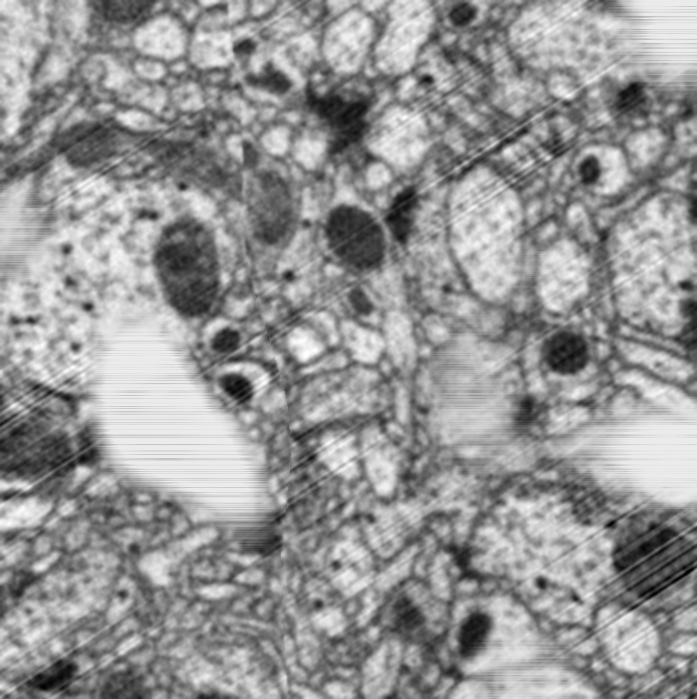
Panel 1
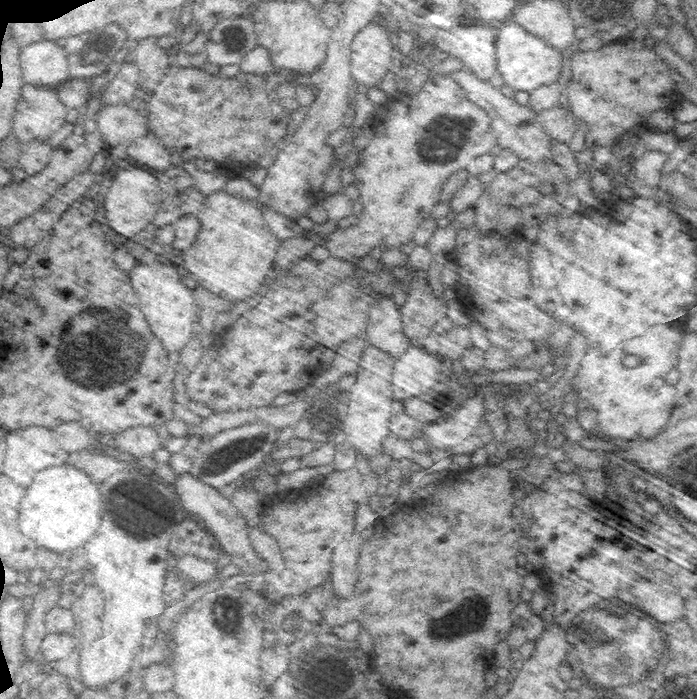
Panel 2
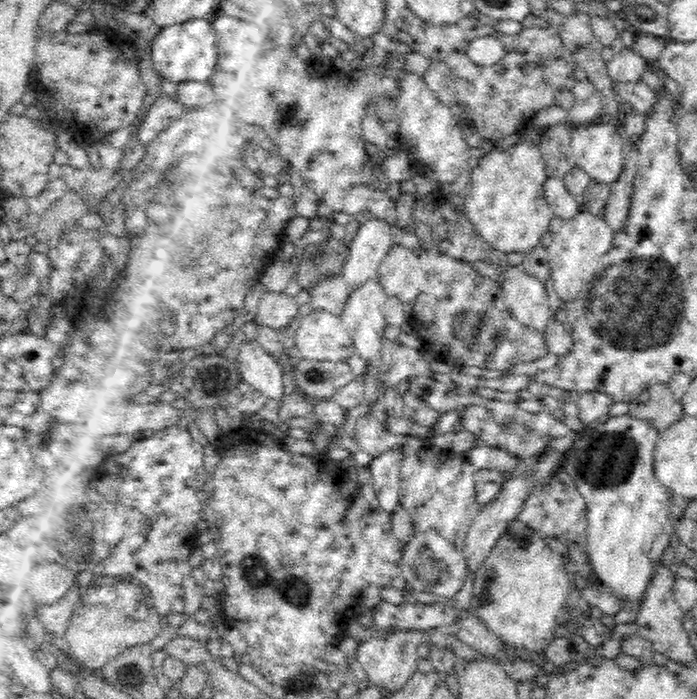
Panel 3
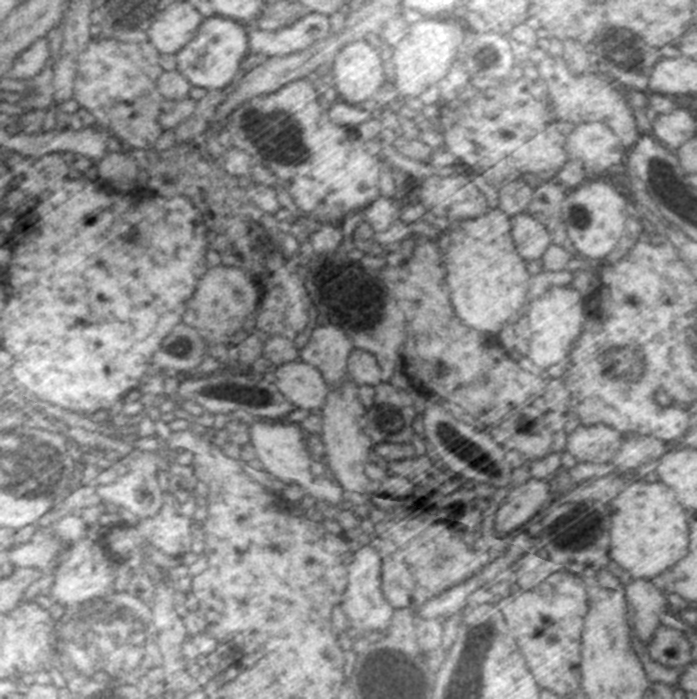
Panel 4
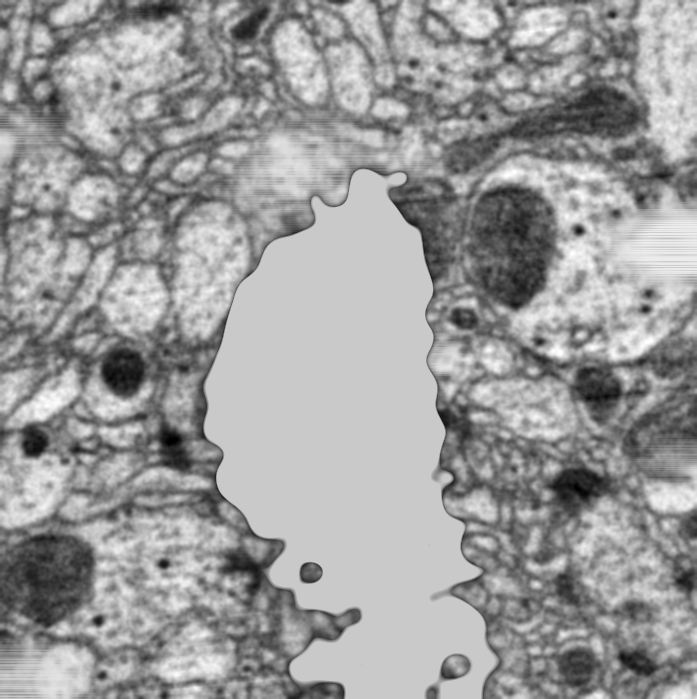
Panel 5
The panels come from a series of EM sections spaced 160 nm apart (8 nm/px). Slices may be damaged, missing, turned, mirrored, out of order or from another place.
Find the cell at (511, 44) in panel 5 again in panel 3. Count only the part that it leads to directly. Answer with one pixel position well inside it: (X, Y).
(186, 0)

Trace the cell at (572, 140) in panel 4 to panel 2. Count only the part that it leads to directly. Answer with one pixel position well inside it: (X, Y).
(118, 125)

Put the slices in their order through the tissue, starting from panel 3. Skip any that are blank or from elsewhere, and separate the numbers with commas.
3, 2, 4, 1, 5

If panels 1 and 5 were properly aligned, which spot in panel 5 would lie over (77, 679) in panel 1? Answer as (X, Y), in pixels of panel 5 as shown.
(620, 660)

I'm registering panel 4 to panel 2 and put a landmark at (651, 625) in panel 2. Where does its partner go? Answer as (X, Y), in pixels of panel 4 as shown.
(69, 622)

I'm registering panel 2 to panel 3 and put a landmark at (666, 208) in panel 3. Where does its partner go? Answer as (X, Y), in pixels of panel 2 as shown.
(69, 254)

